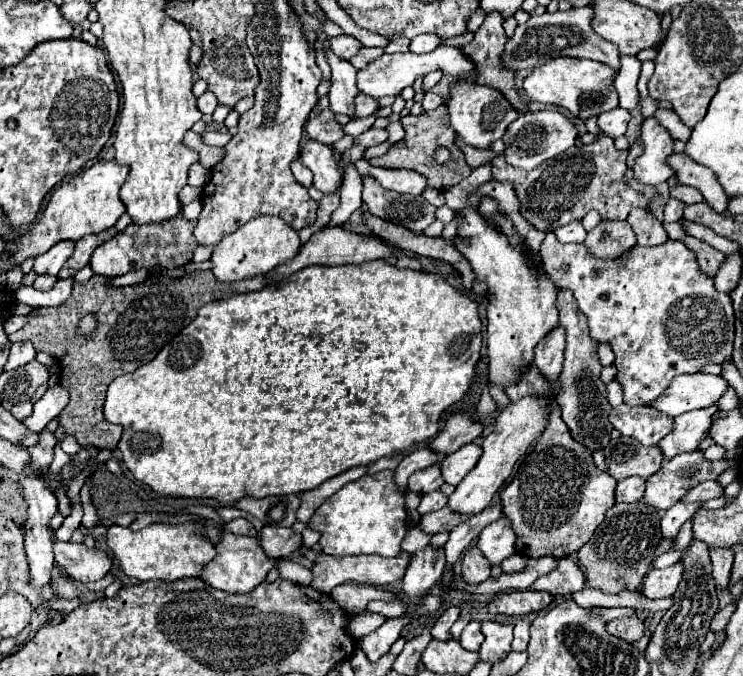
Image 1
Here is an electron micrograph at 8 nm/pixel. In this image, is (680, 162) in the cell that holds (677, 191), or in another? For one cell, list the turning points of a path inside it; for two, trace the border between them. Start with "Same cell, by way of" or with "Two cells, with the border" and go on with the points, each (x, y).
Two cells, with the border (680, 184), (695, 187), (695, 189), (698, 189), (703, 194), (704, 200)

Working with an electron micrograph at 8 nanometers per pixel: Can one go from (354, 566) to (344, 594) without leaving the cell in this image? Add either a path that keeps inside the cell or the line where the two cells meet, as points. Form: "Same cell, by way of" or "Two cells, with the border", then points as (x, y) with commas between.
Two cells, with the border (328, 594), (335, 587), (338, 587), (339, 585), (348, 582), (355, 582), (361, 585), (370, 585), (384, 588)

